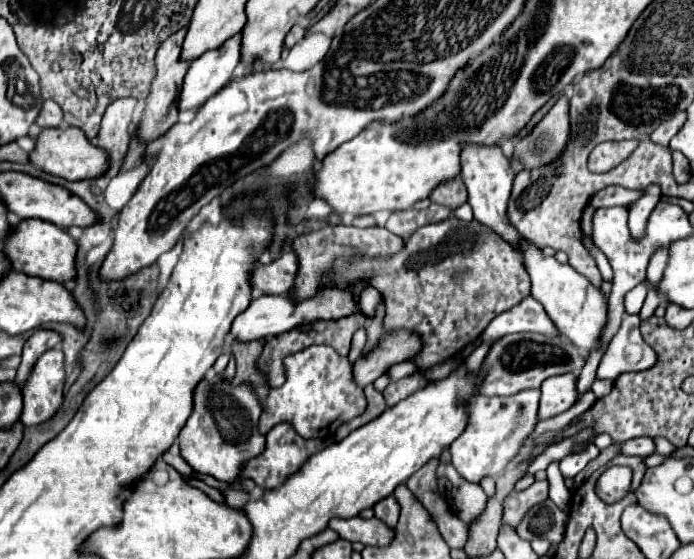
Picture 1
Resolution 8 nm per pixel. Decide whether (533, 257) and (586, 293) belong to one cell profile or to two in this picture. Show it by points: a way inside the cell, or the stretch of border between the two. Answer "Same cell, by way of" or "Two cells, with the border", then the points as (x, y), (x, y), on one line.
Same cell, by way of (545, 267)

